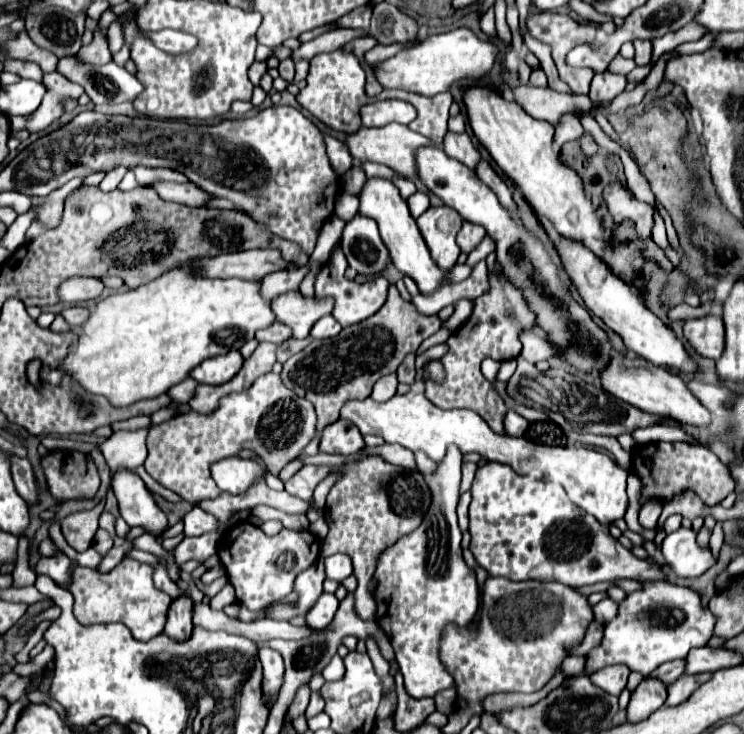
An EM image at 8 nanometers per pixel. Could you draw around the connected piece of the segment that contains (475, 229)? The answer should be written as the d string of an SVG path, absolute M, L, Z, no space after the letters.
M463 222L463 228L457 234L457 244L465 254L469 254L473 248L479 246L479 242L483 238L485 238L485 230L481 230L481 226L473 226L471 222Z

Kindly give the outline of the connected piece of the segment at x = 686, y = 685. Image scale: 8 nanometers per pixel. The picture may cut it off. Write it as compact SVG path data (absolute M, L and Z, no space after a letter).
M683 674L677 682L673 682L673 684L667 686L665 706L679 706L679 704L683 704L709 678L711 678L711 674L699 674L699 676L697 674L693 674L693 676Z

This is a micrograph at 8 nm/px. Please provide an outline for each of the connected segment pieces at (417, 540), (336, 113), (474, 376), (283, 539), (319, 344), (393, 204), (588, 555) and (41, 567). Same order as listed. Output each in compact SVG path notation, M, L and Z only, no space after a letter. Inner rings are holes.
M449 446L449 454L445 456L445 462L439 464L439 468L433 476L425 476L425 480L429 482L431 494L433 494L427 516L423 518L417 532L403 536L395 546L391 546L389 550L385 550L381 554L377 570L375 570L375 578L379 580L379 586L375 590L377 622L391 640L399 670L405 678L405 690L409 692L411 698L435 696L437 692L453 686L453 676L449 674L449 670L445 668L445 664L439 658L441 636L443 636L447 624L455 624L459 628L469 626L479 610L479 588L477 588L473 570L463 560L461 530L457 526L457 512L455 512L457 502L459 502L461 458L463 458L463 454L457 450L457 446Z
M337 48L329 54L317 54L309 64L307 74L307 86L299 90L297 102L309 110L317 120L327 124L333 130L341 130L347 134L353 134L361 128L359 108L363 104L373 102L371 96L365 94L365 70L359 64L357 56L349 50Z
M499 272L497 276L489 276L491 290L489 294L479 296L473 302L473 314L469 320L459 326L447 340L447 354L439 358L445 370L443 382L433 382L433 378L425 378L425 396L441 406L441 408L469 408L491 426L491 430L497 430L503 434L503 418L507 412L507 406L497 390L481 390L481 362L485 358L493 360L511 360L517 358L521 352L519 342L519 330L521 328L533 328L533 314L529 314L529 308L525 306L525 300L521 298L521 292L509 284L509 280Z
M239 522L231 526L219 544L219 558L227 570L227 578L235 588L237 600L247 610L259 610L273 600L285 598L291 592L295 576L307 570L319 556L321 540L309 530L283 528L277 536L267 536L259 526L251 522ZM229 552L229 564L227 564Z
M395 286L389 288L387 302L381 310L367 320L347 326L335 338L313 340L305 350L291 356L283 364L281 378L295 394L309 400L317 412L317 432L339 418L339 410L349 400L365 400L373 384L399 368L409 352L415 352L419 344L441 328L437 316L423 316L415 306L403 300Z
M369 178L367 184L363 186L361 194L359 194L359 214L361 216L369 216L377 222L379 226L379 234L391 254L391 260L395 264L397 270L401 270L405 276L413 278L415 284L419 286L421 294L433 294L437 292L441 286L447 284L447 276L451 270L443 270L435 264L435 260L429 254L429 248L419 232L417 222L413 220L413 216L409 214L407 202L401 198L399 190L395 188L395 184L391 180L383 180L383 178Z
M485 462L475 474L471 494L471 552L491 576L505 576L515 582L561 582L571 588L611 582L615 578L633 578L639 582L663 580L659 566L635 558L619 542L613 544L613 552L603 552L597 546L597 536L605 526L577 508L565 490L553 482L521 476L499 462Z
M59 554L53 558L41 558L37 562L37 574L49 574L57 584L69 584L69 592L75 596L73 614L83 626L123 622L131 630L135 640L141 642L155 638L165 628L171 596L153 586L153 568L149 564L123 560L111 572L99 574L97 570L83 566L73 568L71 560L65 554Z

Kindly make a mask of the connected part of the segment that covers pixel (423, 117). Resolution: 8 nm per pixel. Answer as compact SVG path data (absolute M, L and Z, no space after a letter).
M383 90L379 96L375 96L375 100L389 100L389 98L397 98L413 104L417 110L417 118L413 120L413 124L409 124L409 128L427 138L433 138L433 142L437 142L437 146L441 148L441 138L445 136L449 108L453 102L453 96L449 92L427 98L407 90Z

